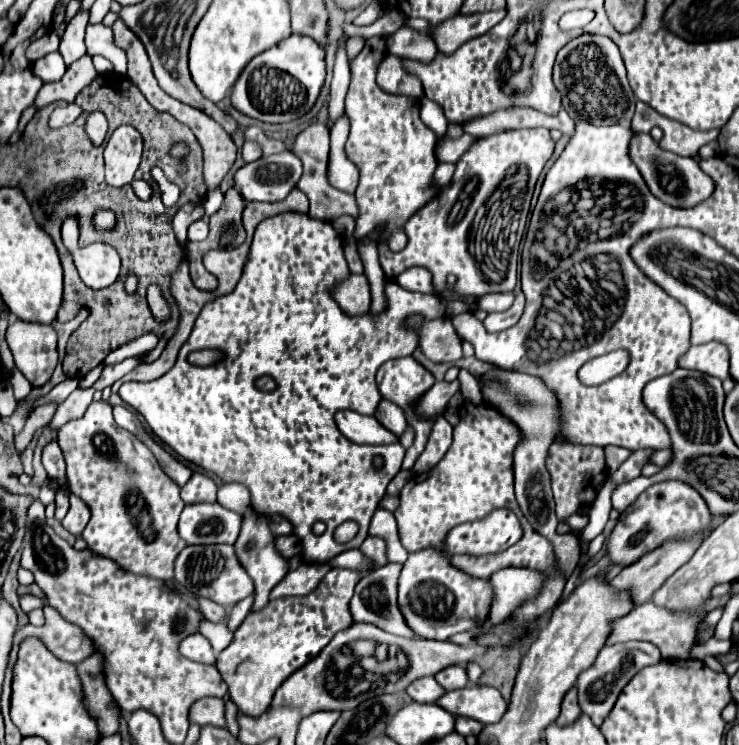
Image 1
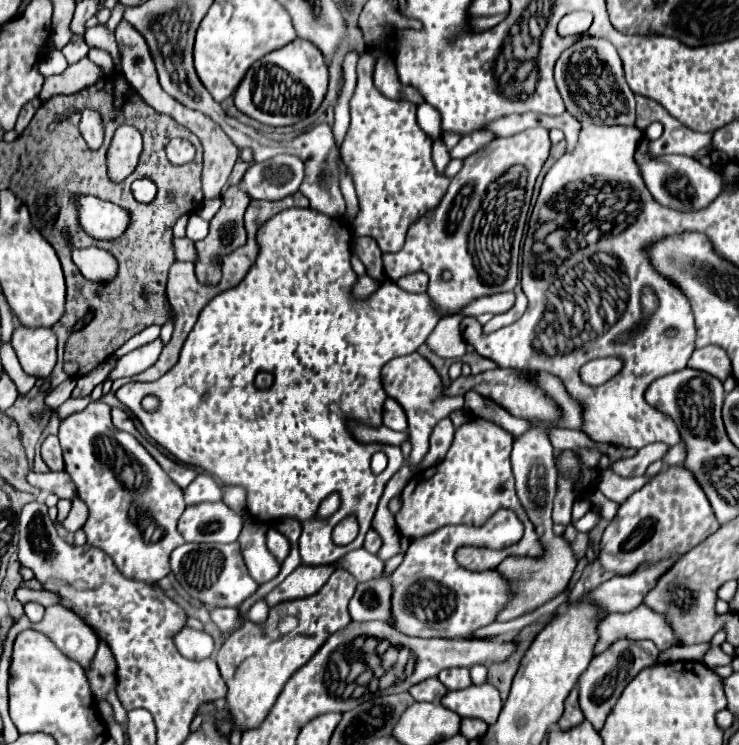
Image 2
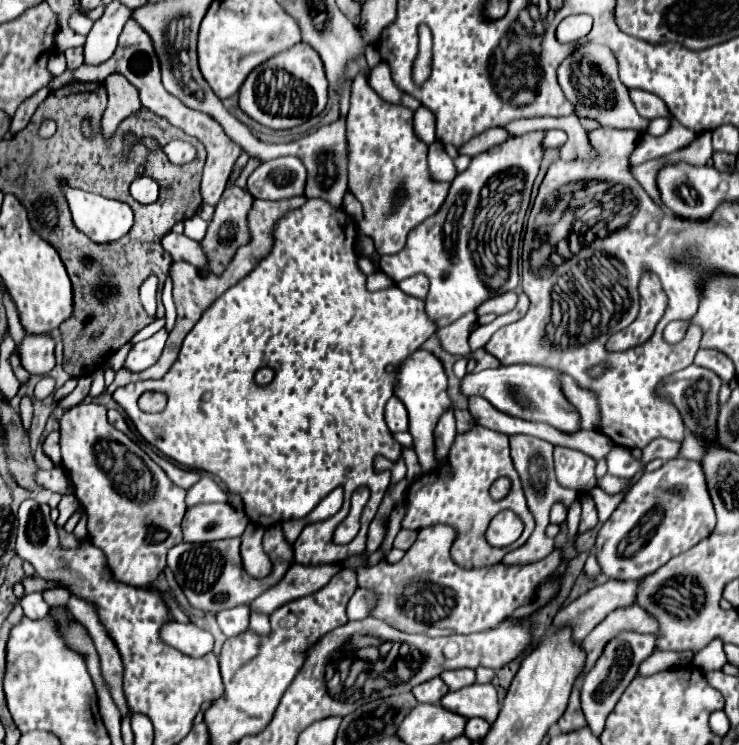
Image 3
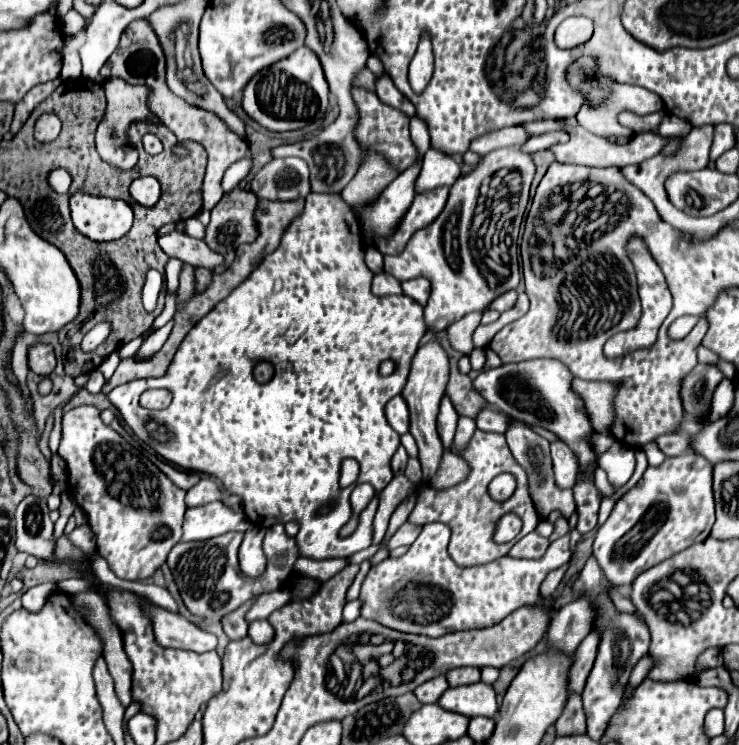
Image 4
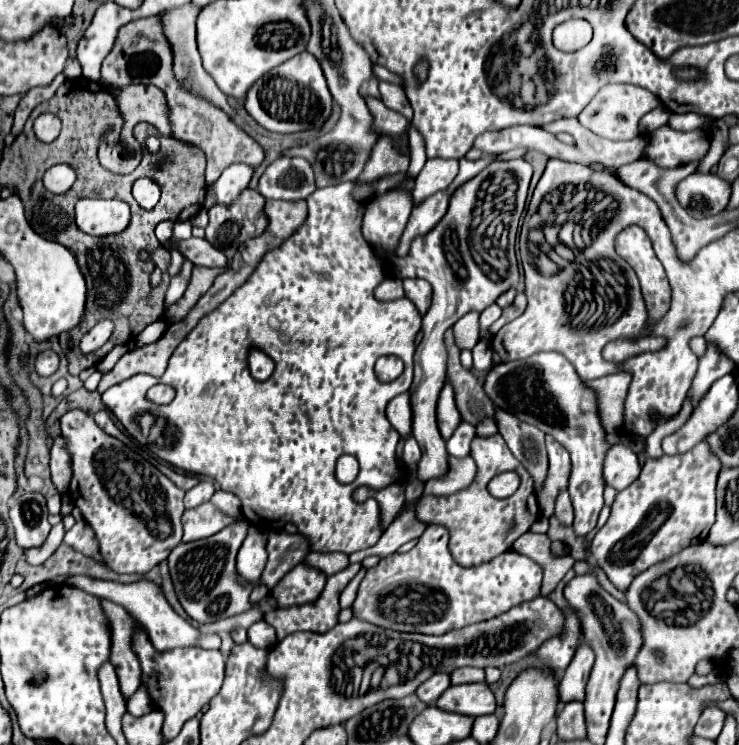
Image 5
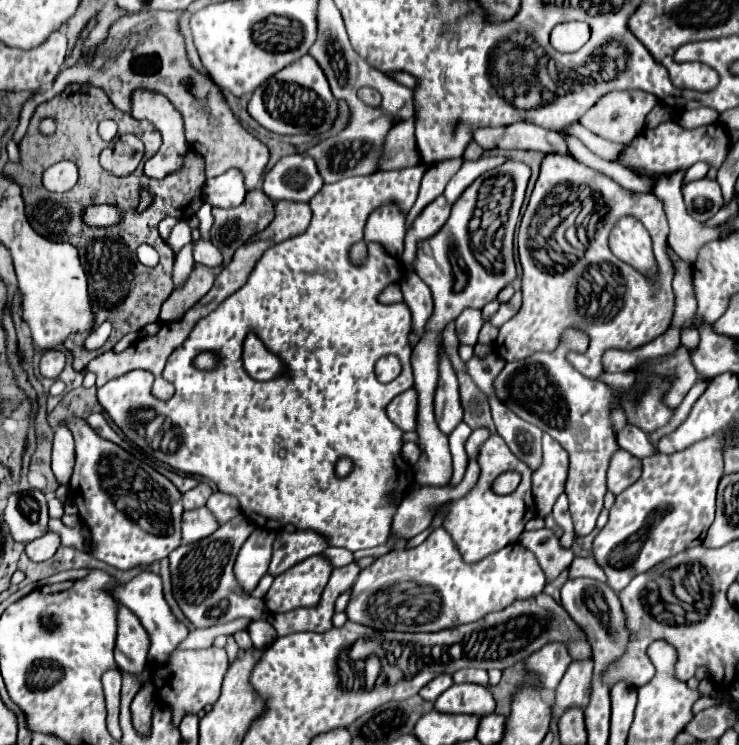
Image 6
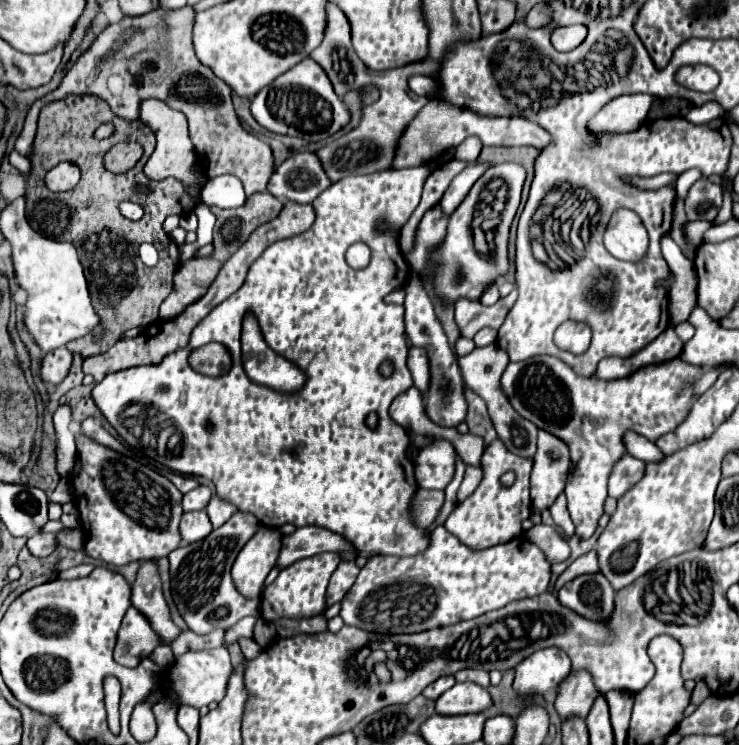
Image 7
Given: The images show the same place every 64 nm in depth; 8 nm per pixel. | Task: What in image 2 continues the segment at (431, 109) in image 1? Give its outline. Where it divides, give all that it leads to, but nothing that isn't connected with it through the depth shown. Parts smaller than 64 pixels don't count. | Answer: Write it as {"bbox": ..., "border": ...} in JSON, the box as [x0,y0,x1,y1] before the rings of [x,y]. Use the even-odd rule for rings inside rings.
{"bbox":[418,102,442,140],"border":[[[426,102],[422,106],[418,106],[418,126],[422,128],[422,132],[430,138],[430,140],[436,140],[442,136],[440,132],[440,114],[428,106]]]}

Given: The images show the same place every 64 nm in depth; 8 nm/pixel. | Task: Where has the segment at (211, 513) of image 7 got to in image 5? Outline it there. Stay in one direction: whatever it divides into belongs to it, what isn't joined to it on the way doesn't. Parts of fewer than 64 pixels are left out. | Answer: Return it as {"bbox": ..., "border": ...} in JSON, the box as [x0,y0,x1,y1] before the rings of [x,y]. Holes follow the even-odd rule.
{"bbox":[210,490,242,518],"border":[[[222,490],[214,492],[212,500],[210,500],[222,514],[226,516],[232,516],[232,518],[238,518],[242,516],[242,510],[240,510],[240,500],[234,496],[234,494],[226,494]]]}

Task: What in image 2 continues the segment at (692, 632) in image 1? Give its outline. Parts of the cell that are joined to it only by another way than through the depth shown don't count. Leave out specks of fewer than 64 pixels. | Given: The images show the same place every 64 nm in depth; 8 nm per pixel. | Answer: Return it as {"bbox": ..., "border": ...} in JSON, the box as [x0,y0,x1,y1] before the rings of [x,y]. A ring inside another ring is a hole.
{"bbox":[594,604,672,656],"border":[[[640,604],[632,612],[624,614],[608,614],[598,624],[598,640],[594,648],[594,656],[602,654],[610,644],[622,638],[636,638],[636,640],[652,640],[660,650],[666,650],[672,646],[672,630],[664,616],[656,614],[654,610]]]}

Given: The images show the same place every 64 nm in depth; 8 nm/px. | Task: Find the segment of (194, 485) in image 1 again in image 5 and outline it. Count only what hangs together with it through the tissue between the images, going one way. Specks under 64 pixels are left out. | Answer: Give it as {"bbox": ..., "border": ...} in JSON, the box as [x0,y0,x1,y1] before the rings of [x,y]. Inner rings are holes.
{"bbox":[184,480,214,508],"border":[[[202,480],[202,482],[198,482],[192,490],[186,492],[186,496],[184,496],[184,506],[186,506],[186,508],[196,508],[196,506],[208,502],[208,500],[212,498],[212,494],[214,494],[214,484],[208,482],[208,480]]]}

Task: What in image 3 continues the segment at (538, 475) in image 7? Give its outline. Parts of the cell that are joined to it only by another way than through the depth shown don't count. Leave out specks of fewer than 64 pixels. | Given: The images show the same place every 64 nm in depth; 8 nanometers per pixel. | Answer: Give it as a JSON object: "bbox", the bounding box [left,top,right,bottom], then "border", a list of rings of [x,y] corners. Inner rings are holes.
{"bbox":[554,446,596,492],"border":[[[554,446],[554,466],[556,466],[558,484],[566,488],[584,492],[596,486],[596,478],[594,478],[596,460],[580,450]]]}

